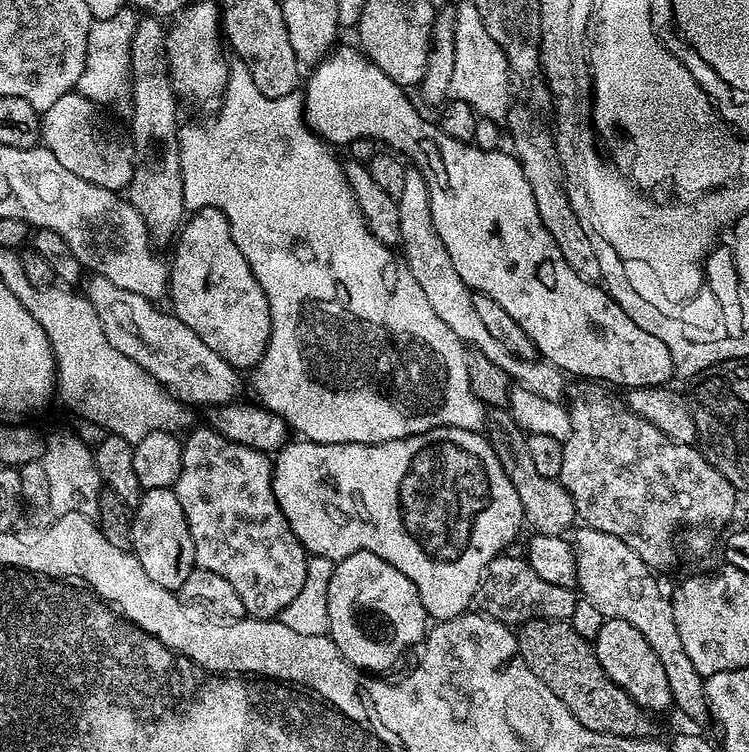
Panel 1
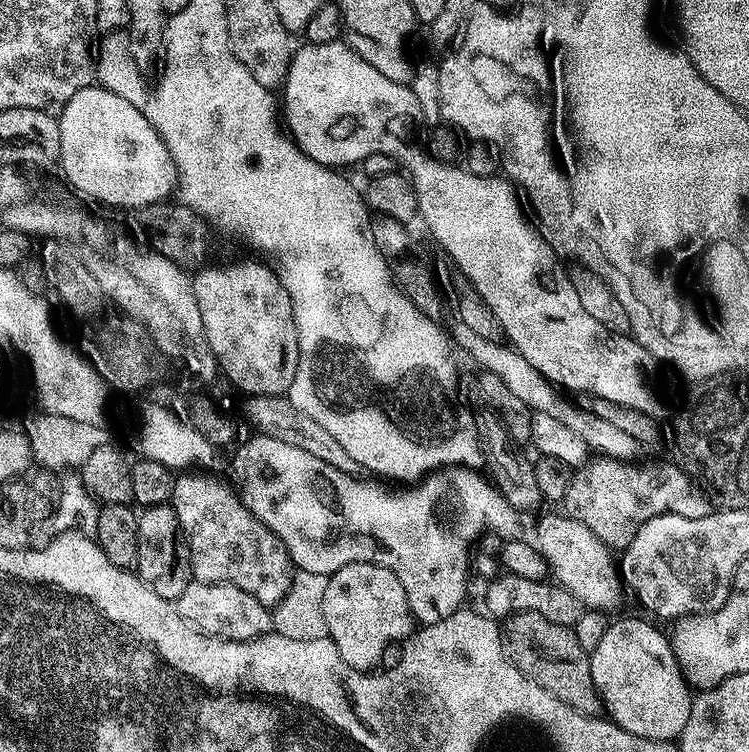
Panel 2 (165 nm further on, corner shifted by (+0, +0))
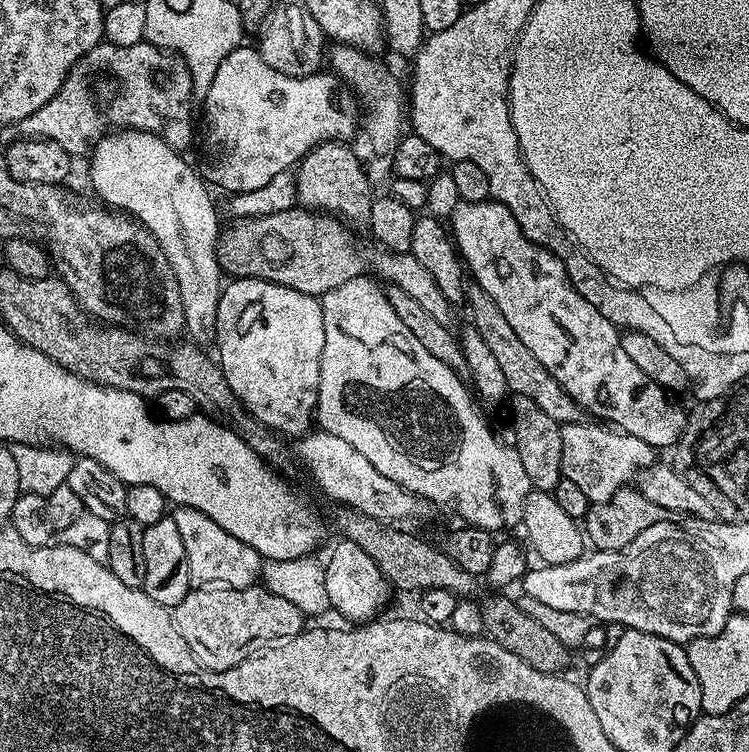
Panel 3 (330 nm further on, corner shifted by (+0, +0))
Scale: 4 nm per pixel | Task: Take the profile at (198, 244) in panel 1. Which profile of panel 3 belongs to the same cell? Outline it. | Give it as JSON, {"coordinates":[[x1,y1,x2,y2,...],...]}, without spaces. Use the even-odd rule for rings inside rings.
{"coordinates":[[229,279,223,285,220,294,216,337,214,339,215,346,220,347,218,363,224,372,226,382,234,390,234,394,240,397,245,410,254,417,257,424,264,425,265,428,276,434,285,432,286,435,292,436,291,438,307,436,314,428,315,413,312,411,312,392,316,388,316,356,320,356,320,308,316,308,316,304,312,304,312,300,308,300,306,296,306,294,302,294,298,290,290,290,286,286,278,286,274,282,266,282,265,280]]}

